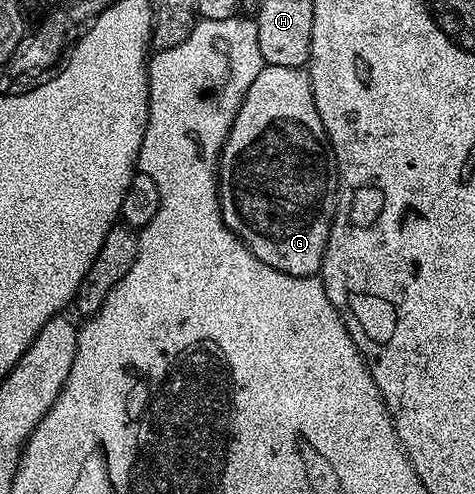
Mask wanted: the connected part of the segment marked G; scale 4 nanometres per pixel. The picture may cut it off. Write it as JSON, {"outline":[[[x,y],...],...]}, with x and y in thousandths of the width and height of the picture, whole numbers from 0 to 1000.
{"outline":[[[556,132],[541,148],[541,164],[524,172],[524,188],[516,188],[516,204],[507,204],[507,221],[478,271],[459,356],[461,421],[474,455],[539,520],[617,561],[669,559],[678,551],[697,449],[705,443],[714,348],[688,263],[676,253],[659,204],[655,154],[640,138]]]}

